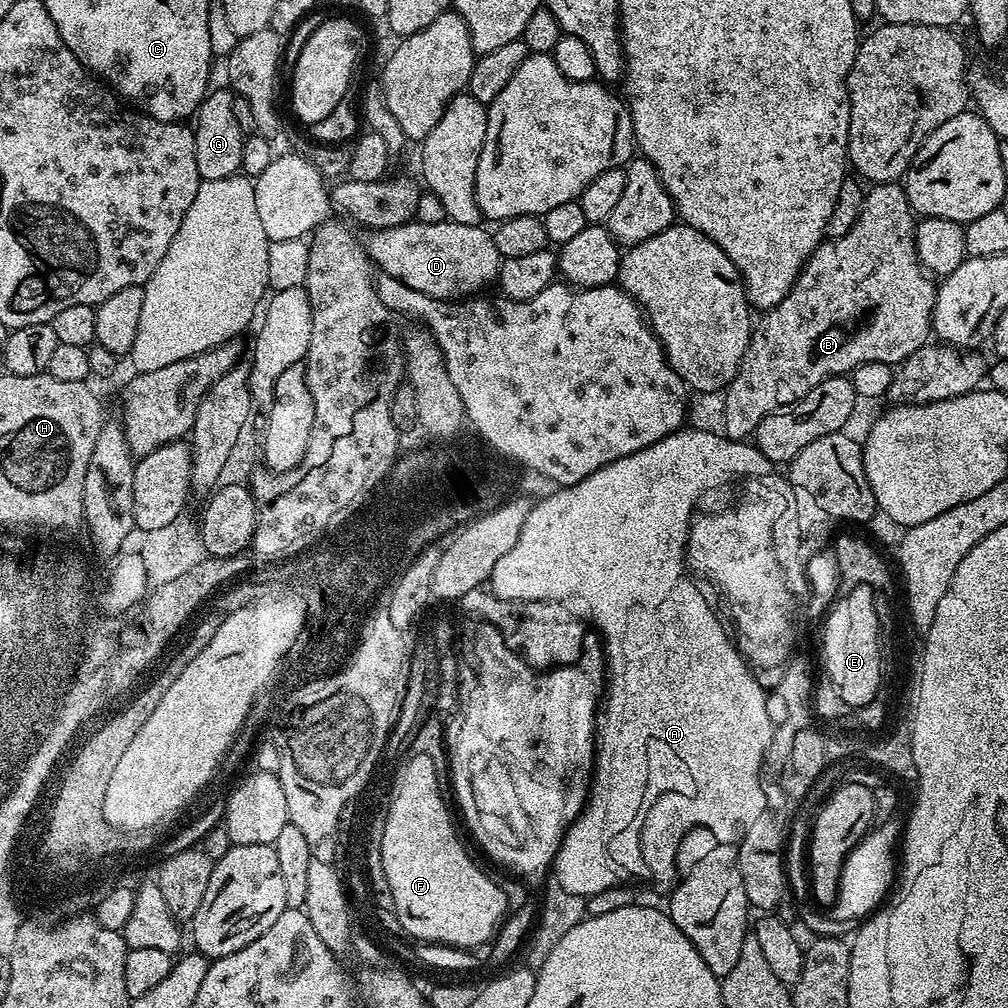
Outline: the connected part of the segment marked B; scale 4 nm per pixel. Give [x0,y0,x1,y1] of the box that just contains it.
[723,183,937,441]

